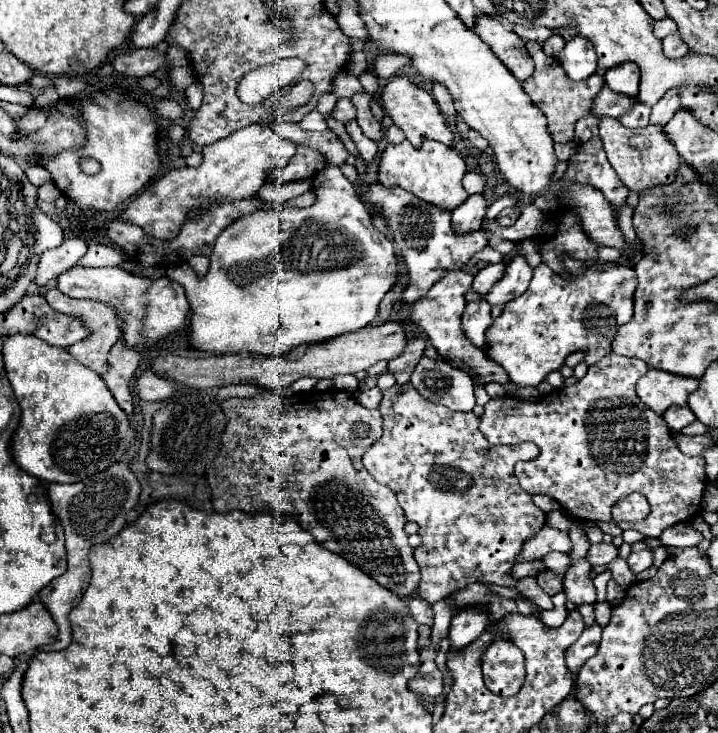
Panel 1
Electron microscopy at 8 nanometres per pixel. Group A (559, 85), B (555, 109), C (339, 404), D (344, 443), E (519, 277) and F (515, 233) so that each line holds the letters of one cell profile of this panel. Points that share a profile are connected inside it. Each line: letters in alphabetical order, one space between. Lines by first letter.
A B
C D
E
F

